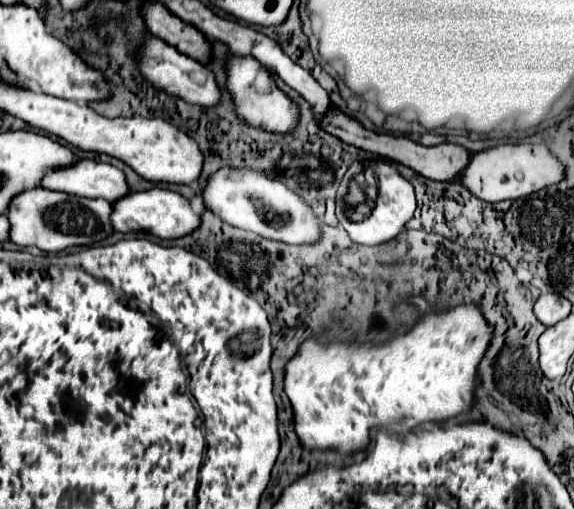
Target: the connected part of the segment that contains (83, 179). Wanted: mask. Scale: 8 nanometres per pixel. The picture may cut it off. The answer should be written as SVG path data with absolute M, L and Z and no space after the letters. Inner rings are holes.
M81 160L71 168L53 170L41 186L87 198L107 198L109 202L117 202L131 192L123 170L95 160Z

